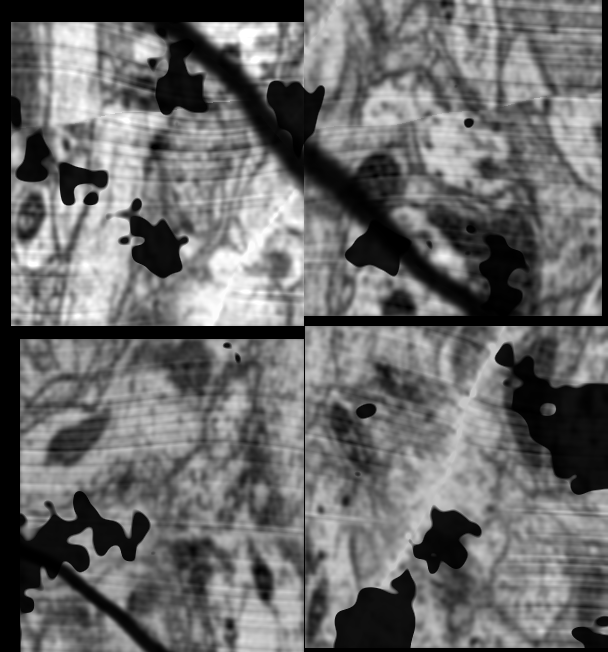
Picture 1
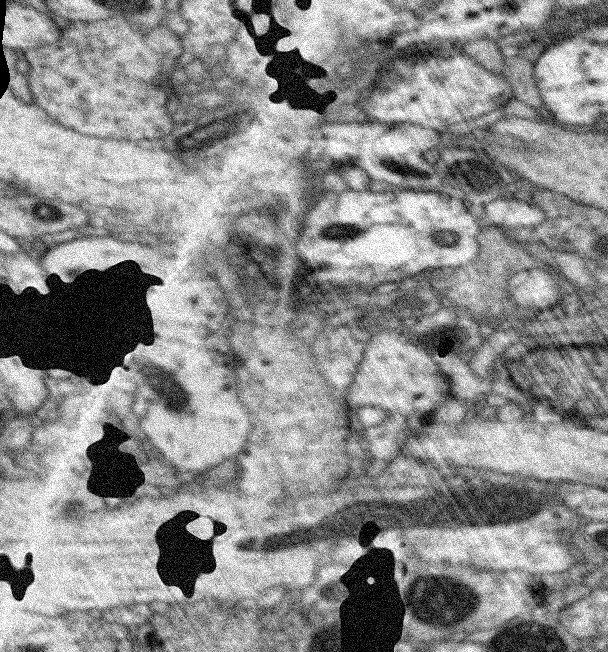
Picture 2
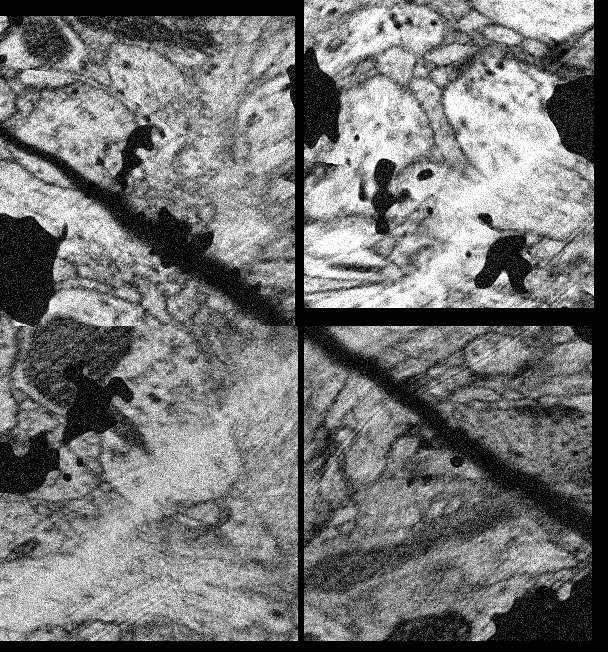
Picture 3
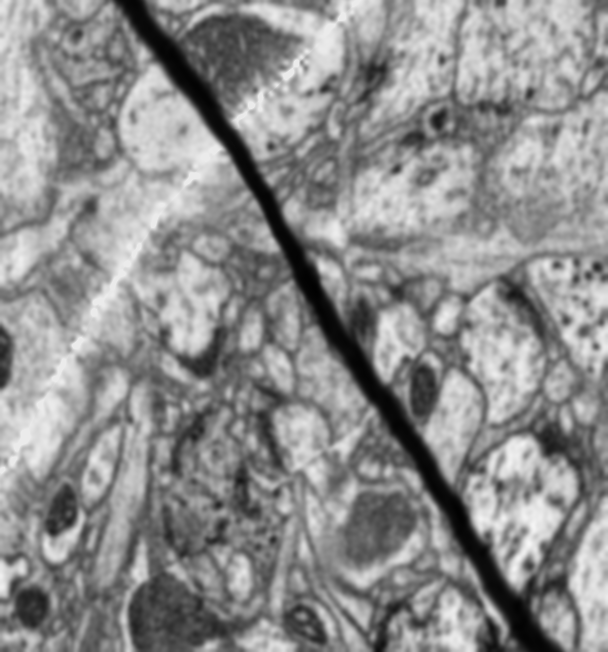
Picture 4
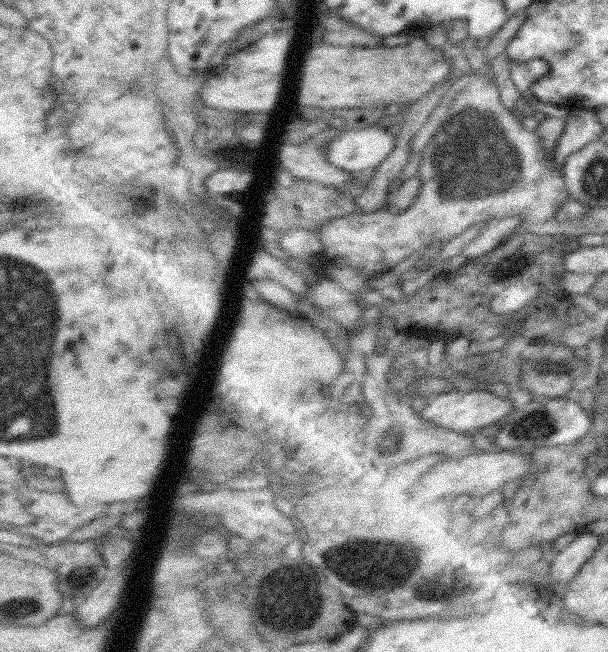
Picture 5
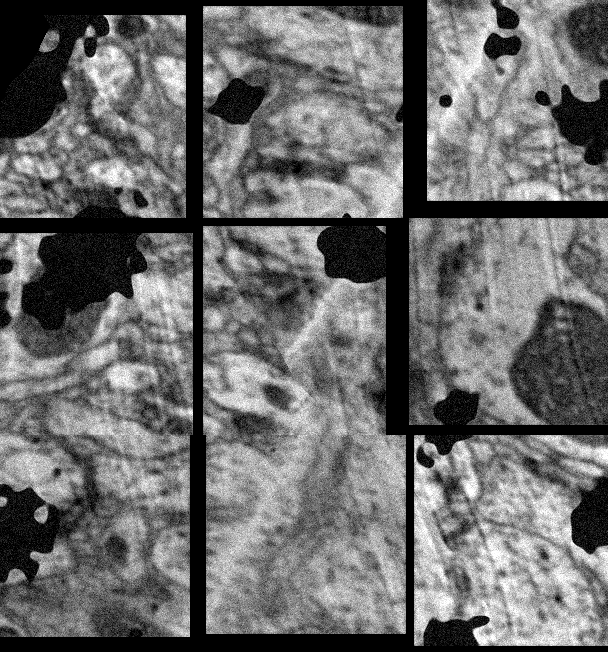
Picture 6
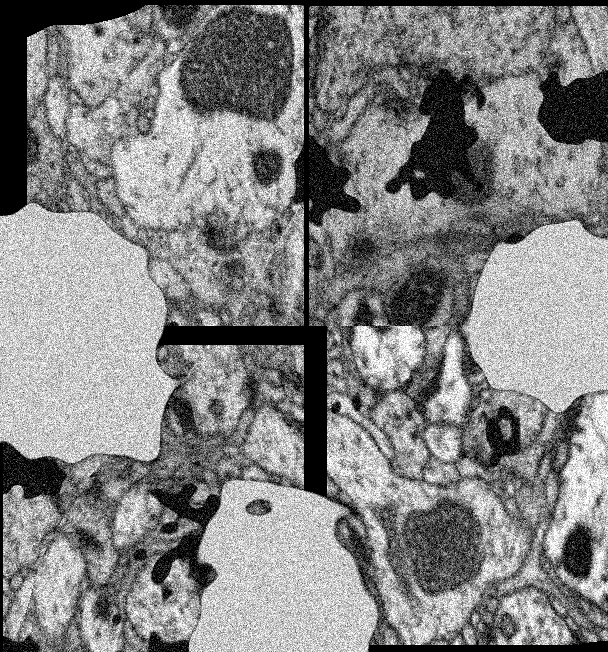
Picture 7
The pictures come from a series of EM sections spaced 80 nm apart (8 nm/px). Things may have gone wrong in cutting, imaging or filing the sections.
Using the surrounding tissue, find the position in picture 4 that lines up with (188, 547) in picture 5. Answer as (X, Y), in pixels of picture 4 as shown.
(10, 196)

